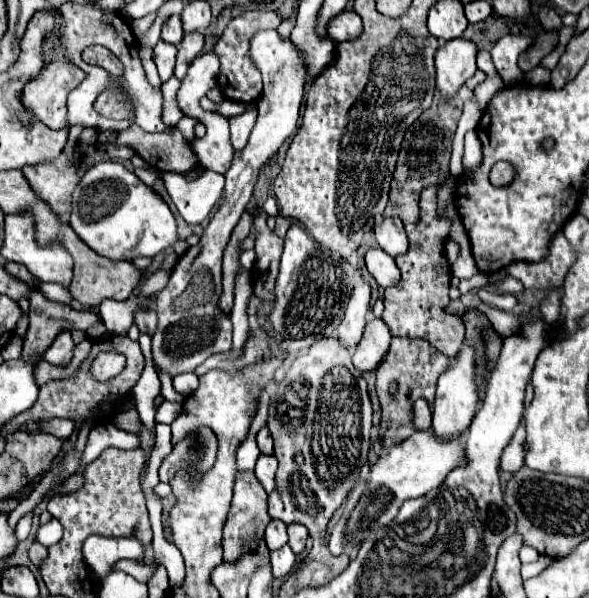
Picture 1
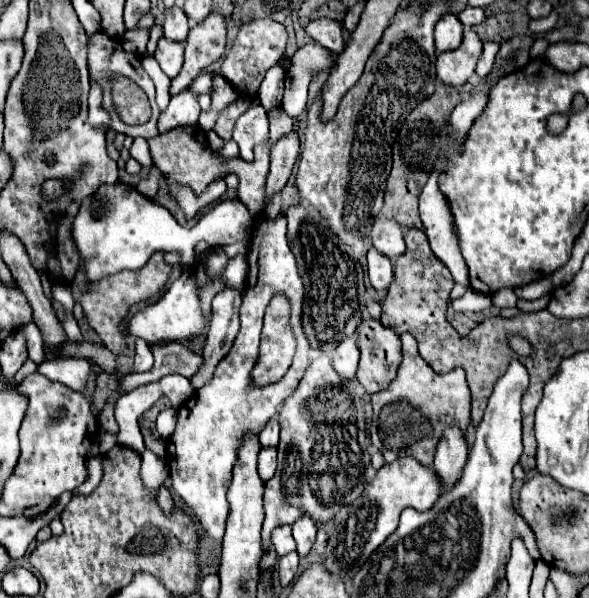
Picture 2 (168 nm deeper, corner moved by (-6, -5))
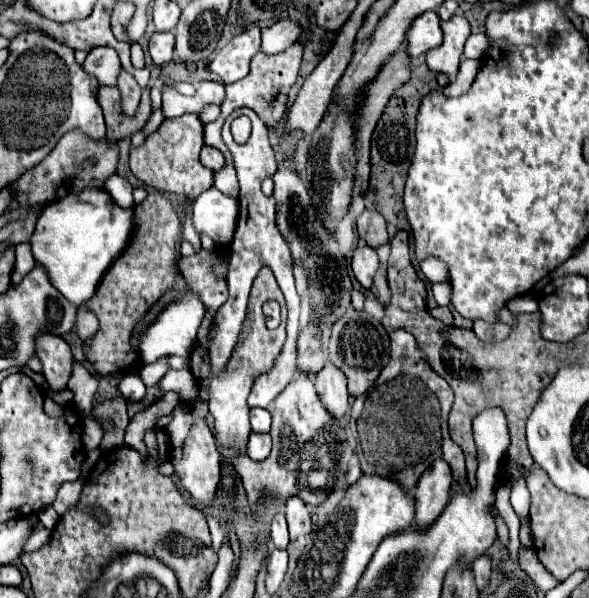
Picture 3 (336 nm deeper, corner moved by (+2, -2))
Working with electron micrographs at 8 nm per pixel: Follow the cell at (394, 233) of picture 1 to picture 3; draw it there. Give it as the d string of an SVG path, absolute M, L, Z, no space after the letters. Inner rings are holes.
M366 209L358 217L356 225L358 225L358 237L366 245L370 245L372 249L378 249L378 247L382 247L382 245L386 245L390 241L388 229L386 229L386 221L384 221L384 217L378 211Z

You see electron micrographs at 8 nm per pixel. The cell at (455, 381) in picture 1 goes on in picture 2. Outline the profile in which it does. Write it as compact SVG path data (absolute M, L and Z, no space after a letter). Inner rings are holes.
M452 426L444 432L444 438L438 444L436 458L434 458L434 472L440 478L442 492L452 488L456 480L460 480L460 472L468 458L466 436L462 436L458 426Z

